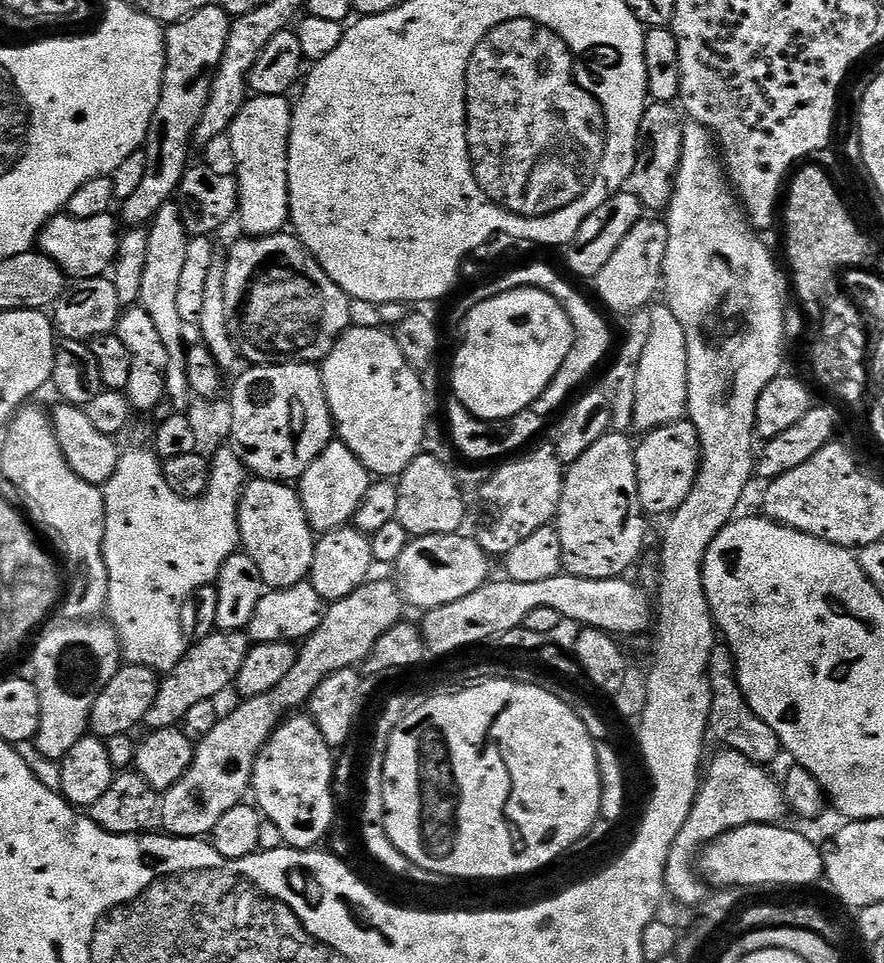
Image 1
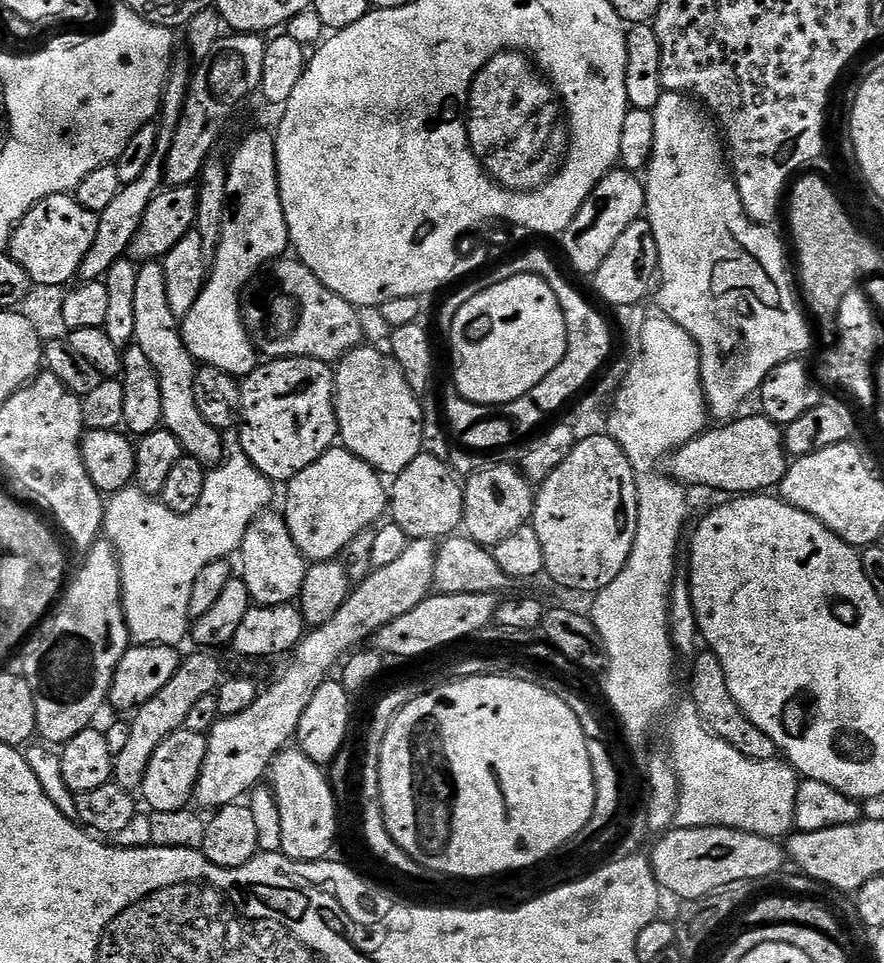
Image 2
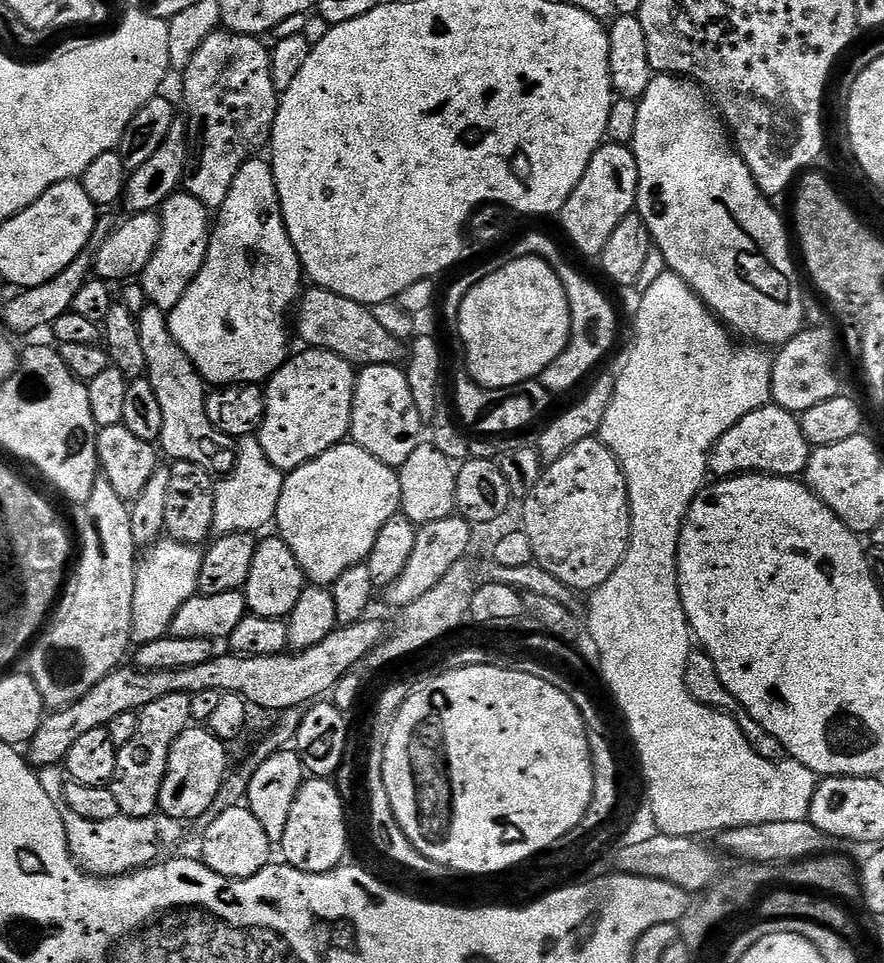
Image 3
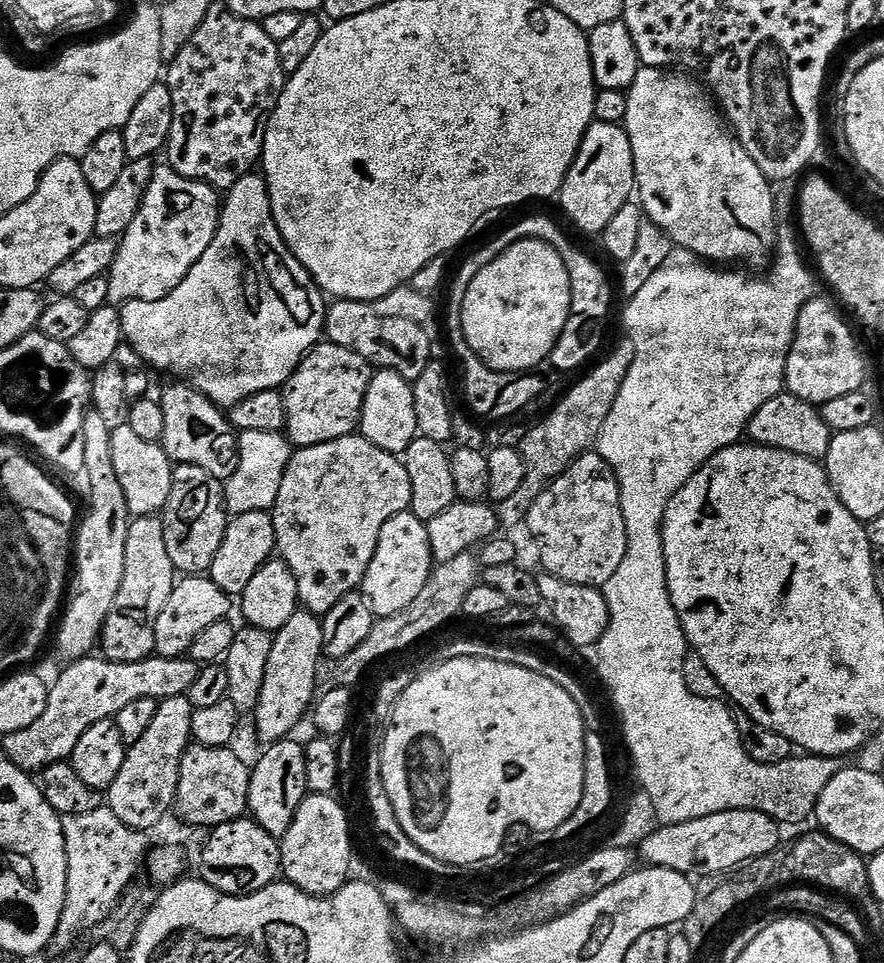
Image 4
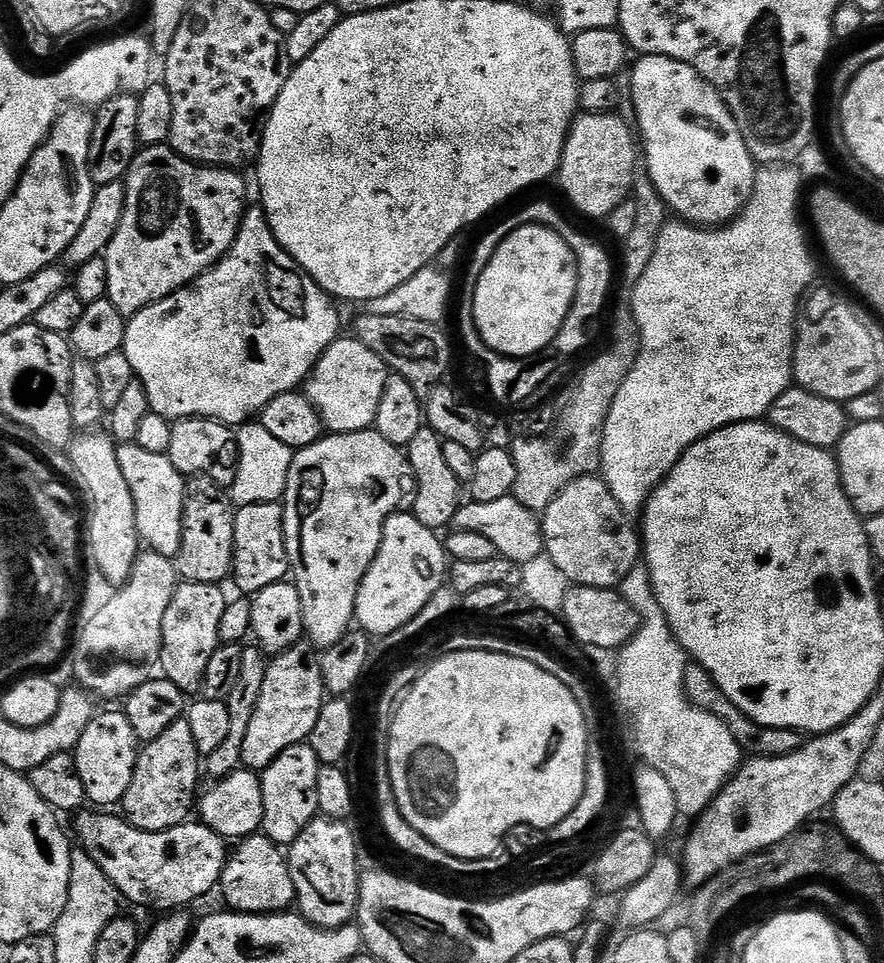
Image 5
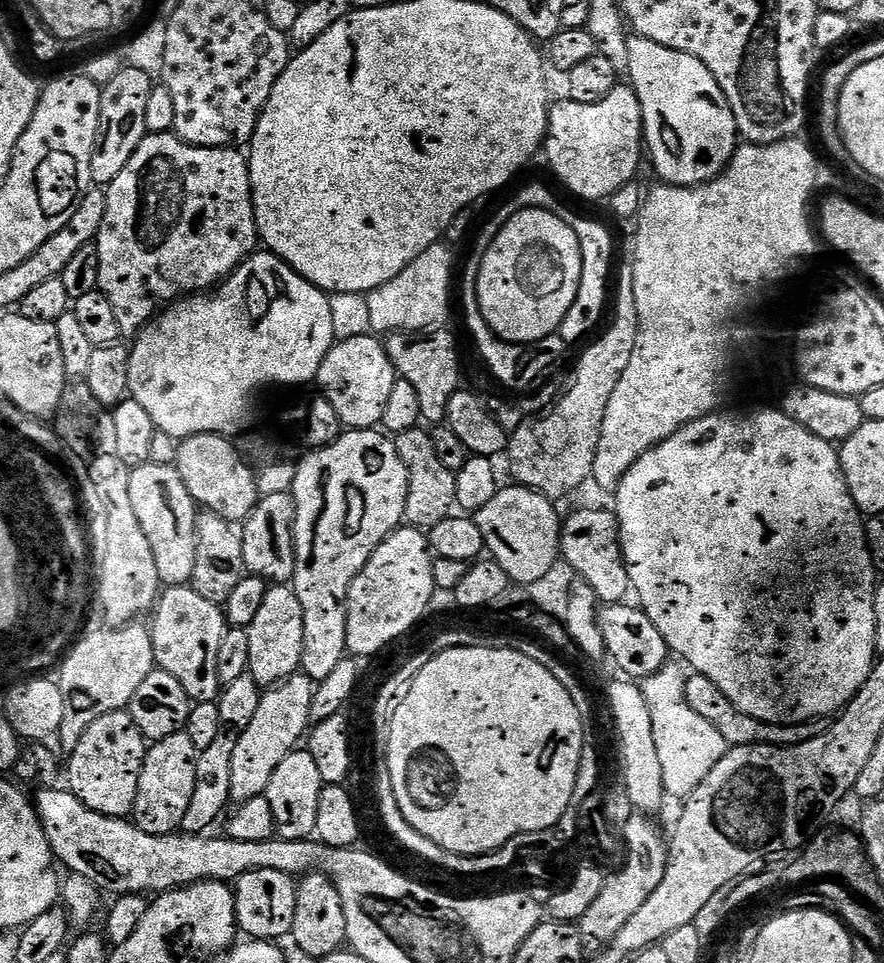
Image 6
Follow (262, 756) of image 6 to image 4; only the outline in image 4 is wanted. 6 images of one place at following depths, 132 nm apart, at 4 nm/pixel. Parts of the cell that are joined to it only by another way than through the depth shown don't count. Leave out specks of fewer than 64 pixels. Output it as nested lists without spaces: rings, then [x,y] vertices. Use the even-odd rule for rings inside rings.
[[[298,610],[282,630],[275,632],[270,646],[270,662],[266,662],[266,678],[254,711],[257,734],[261,741],[275,742],[293,735],[292,732],[309,715],[318,696],[316,675],[324,656],[321,617],[315,612]]]

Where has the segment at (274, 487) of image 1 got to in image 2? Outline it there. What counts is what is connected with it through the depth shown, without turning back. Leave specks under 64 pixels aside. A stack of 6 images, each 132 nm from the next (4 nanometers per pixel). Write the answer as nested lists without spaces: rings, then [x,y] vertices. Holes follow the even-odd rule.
[[[265,510],[248,527],[244,540],[238,549],[238,556],[244,559],[242,581],[248,588],[253,601],[260,606],[291,604],[302,590],[309,565],[306,557],[298,550],[288,529],[288,522],[279,511]]]

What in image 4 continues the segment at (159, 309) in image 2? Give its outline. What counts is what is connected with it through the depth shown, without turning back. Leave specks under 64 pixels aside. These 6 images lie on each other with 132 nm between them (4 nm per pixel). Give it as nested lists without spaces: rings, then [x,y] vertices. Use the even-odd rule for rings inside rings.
[[[183,382],[172,385],[158,396],[162,414],[166,414],[166,430],[162,447],[176,464],[202,466],[214,478],[226,482],[238,459],[238,436],[227,415],[212,401],[206,399],[196,388]]]

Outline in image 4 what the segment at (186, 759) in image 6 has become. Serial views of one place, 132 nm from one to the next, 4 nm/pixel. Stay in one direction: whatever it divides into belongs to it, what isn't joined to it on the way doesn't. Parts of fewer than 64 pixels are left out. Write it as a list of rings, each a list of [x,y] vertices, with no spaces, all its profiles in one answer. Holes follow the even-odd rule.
[[[175,696],[159,701],[146,734],[142,734],[138,742],[127,745],[128,753],[122,762],[122,770],[118,770],[118,778],[114,778],[114,782],[106,789],[106,805],[128,828],[136,828],[138,831],[147,833],[151,830],[150,828],[156,828],[163,822],[167,812],[171,813],[175,809],[178,774],[182,766],[182,758],[193,743],[192,719],[195,713],[196,709],[188,701],[187,696]]]

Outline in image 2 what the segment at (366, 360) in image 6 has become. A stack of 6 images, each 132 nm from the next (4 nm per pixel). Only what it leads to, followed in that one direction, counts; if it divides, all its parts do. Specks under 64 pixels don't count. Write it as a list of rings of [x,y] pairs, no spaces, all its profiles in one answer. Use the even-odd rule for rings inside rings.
[[[272,358],[268,365],[257,366],[240,384],[242,423],[239,425],[239,451],[248,457],[255,468],[273,482],[287,482],[306,470],[323,452],[338,440],[336,427],[336,378],[331,363],[322,360]]]

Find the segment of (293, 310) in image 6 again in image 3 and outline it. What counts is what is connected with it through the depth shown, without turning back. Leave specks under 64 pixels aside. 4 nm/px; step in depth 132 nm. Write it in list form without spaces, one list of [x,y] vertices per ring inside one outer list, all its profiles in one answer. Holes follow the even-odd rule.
[[[264,158],[248,160],[246,166],[238,170],[238,178],[234,178],[226,202],[222,202],[215,213],[202,270],[198,270],[194,282],[186,294],[182,294],[182,302],[167,313],[170,334],[174,334],[178,346],[182,346],[196,371],[209,385],[260,384],[290,359],[290,313],[302,295],[300,280],[300,259],[286,230],[272,165]]]

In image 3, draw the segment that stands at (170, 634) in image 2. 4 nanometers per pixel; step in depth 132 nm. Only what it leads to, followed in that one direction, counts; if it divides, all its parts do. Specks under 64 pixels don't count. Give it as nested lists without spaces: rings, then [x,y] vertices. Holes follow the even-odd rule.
[[[246,436],[239,441],[236,453],[236,467],[223,477],[224,481],[216,484],[216,501],[214,502],[213,529],[220,534],[233,532],[259,533],[259,528],[264,528],[273,523],[278,510],[278,498],[282,498],[282,486],[284,485],[285,473],[276,468],[270,458],[262,450],[259,439],[256,436]],[[161,538],[143,553],[136,570],[134,606],[132,607],[132,644],[149,644],[169,635],[174,614],[180,607],[197,595],[198,574],[202,566],[202,555],[196,550],[176,550],[171,539]]]

